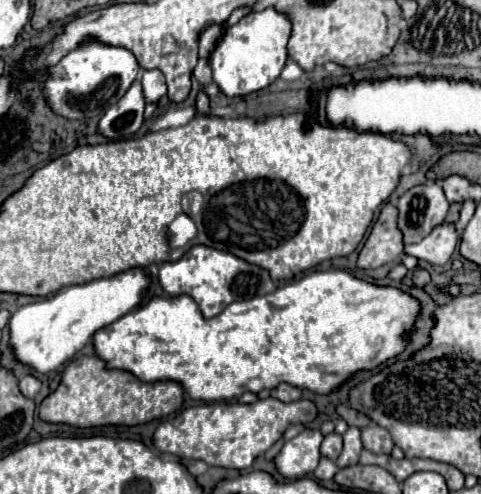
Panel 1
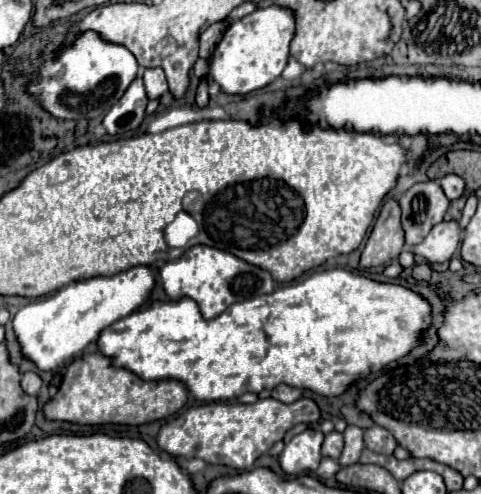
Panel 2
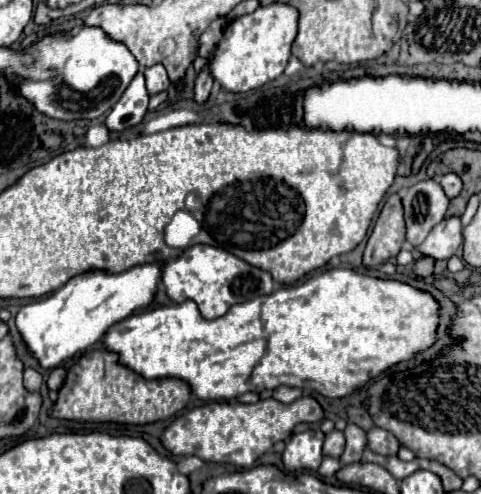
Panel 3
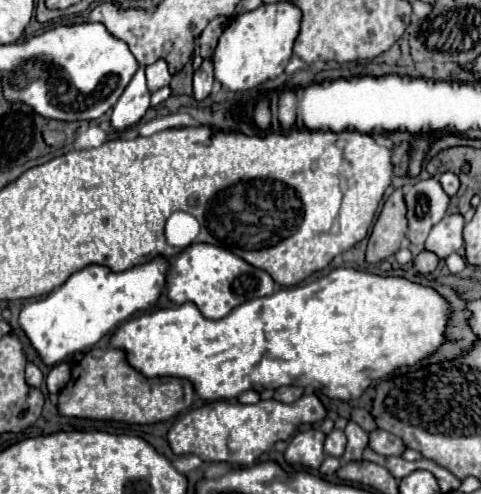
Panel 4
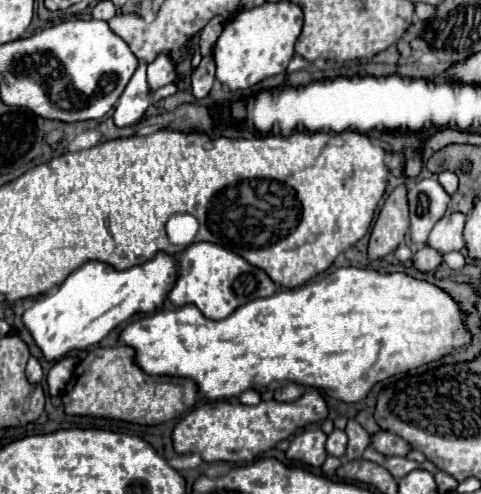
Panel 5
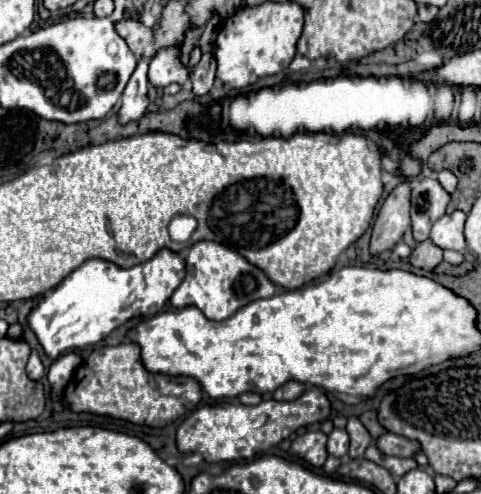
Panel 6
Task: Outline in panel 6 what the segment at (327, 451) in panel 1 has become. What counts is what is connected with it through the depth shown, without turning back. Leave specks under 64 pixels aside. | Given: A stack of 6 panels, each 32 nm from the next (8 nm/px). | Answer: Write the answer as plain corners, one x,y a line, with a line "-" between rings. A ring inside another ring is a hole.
334,428
334,430
328,434
328,452
330,452
332,456
344,458
344,456
348,454
348,444
350,444
350,438
348,438
348,432
346,432
346,430

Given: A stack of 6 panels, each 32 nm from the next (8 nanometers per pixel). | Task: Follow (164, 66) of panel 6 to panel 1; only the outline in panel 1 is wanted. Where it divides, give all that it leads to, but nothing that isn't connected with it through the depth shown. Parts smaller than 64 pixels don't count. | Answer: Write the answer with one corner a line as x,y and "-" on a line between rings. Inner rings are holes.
160,70
142,72
142,88
146,102
158,102
166,94
166,78

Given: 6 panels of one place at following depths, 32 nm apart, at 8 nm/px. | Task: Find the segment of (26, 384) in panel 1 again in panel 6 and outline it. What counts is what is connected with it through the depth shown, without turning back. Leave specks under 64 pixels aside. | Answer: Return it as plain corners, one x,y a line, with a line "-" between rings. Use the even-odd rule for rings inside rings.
32,350
32,356
30,356
30,360
28,360
28,376
32,378
32,380
40,380
42,376
44,376
44,364
42,364
42,360
40,360
40,354
36,352
36,350

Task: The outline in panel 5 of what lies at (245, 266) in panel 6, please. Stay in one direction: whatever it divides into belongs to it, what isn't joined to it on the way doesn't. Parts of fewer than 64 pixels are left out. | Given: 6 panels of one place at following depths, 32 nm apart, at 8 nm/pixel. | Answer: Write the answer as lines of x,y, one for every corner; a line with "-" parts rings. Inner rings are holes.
194,242
190,244
180,256
180,274
170,292
170,302
174,306
196,304
200,312
210,320
224,320
228,318
240,304
248,304
248,300
256,300
260,296
272,296
276,292
274,282
268,274
252,264
248,264
236,252
212,244
212,242

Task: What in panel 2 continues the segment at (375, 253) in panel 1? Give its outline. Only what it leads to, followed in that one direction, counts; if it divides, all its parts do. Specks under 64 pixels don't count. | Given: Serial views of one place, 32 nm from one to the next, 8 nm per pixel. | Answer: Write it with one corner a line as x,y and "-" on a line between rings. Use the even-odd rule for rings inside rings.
388,198
368,236
368,242
360,258
360,266
362,268
382,266
398,258
402,248
404,248
404,228
400,228
400,204
396,198

